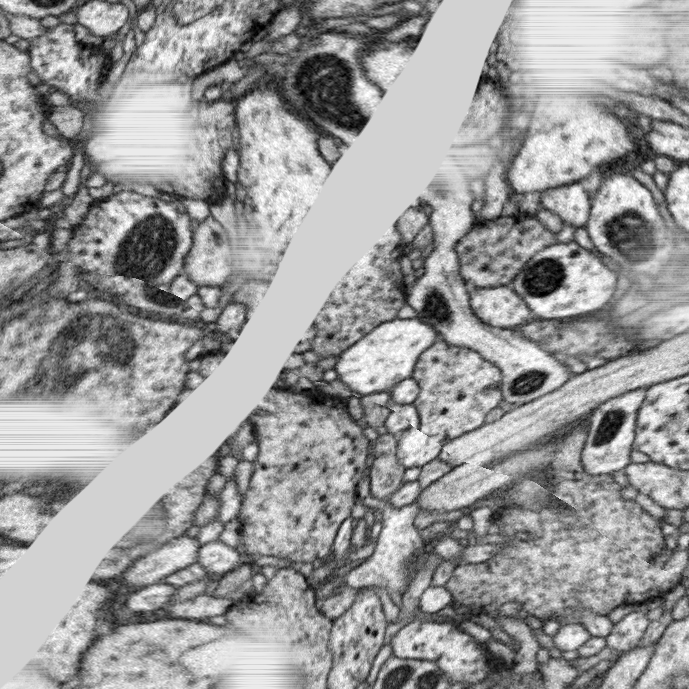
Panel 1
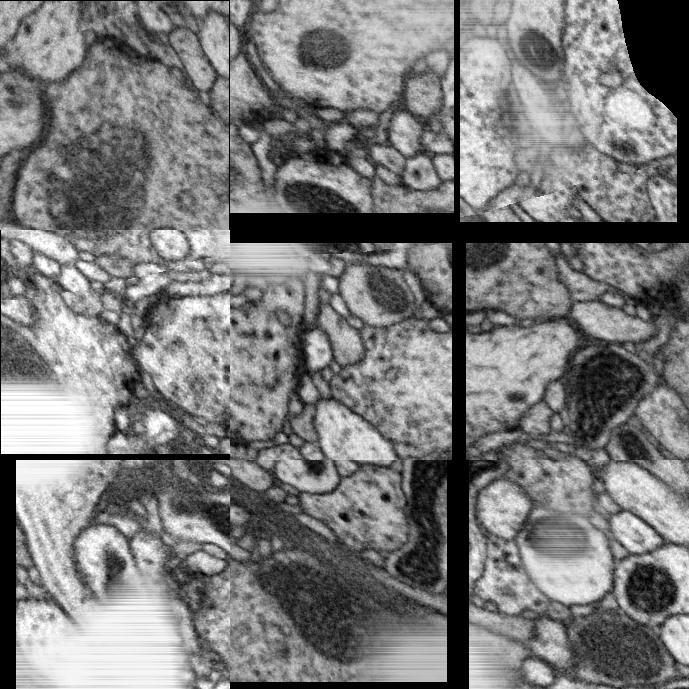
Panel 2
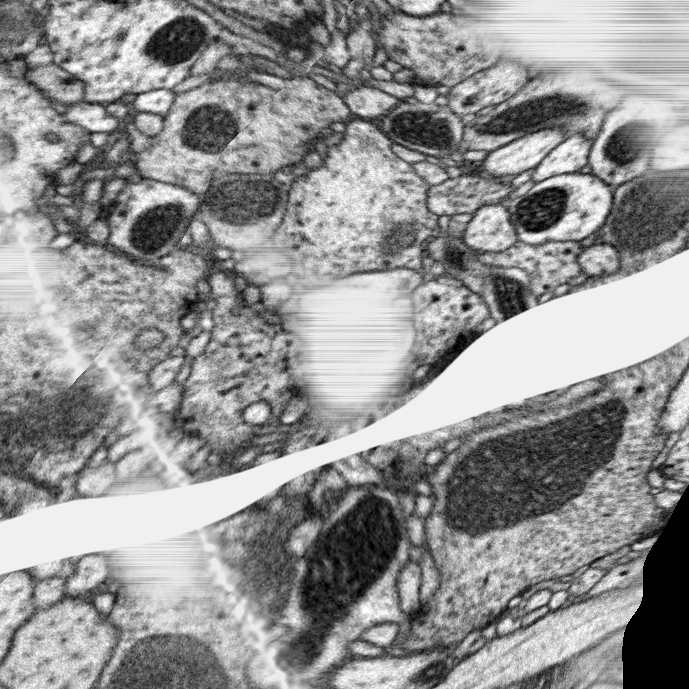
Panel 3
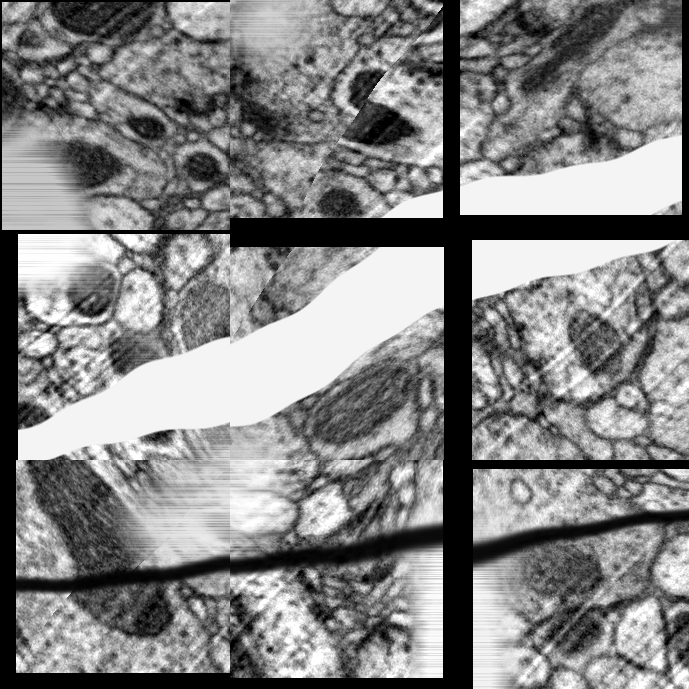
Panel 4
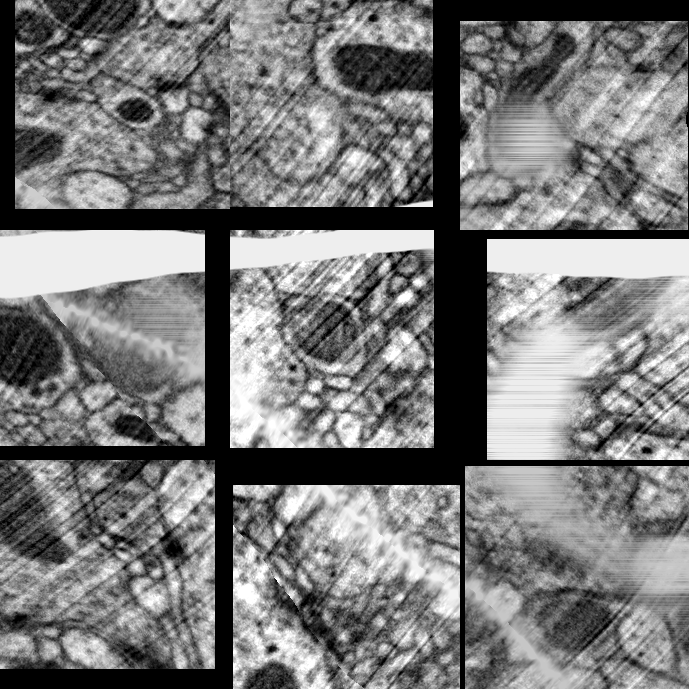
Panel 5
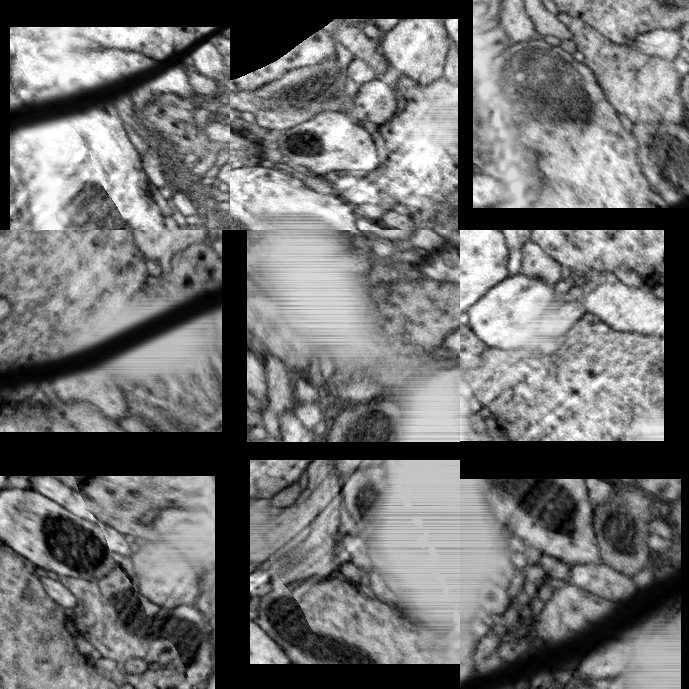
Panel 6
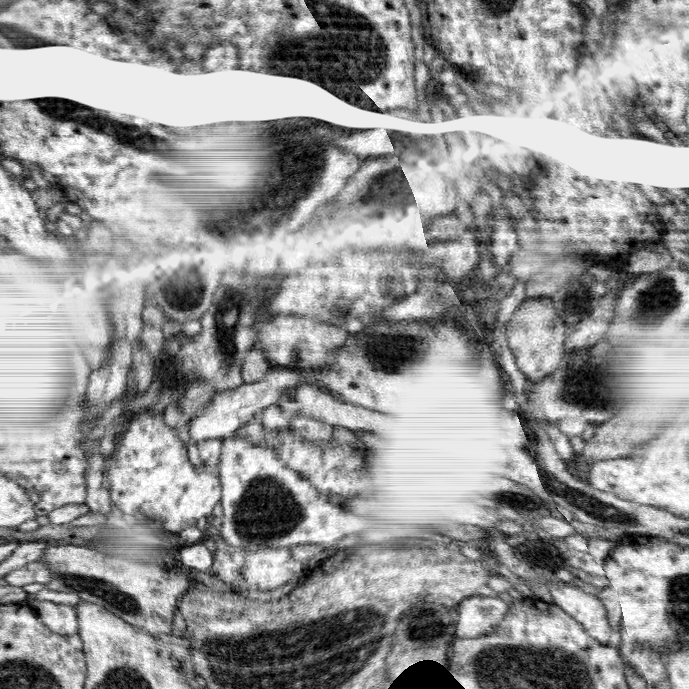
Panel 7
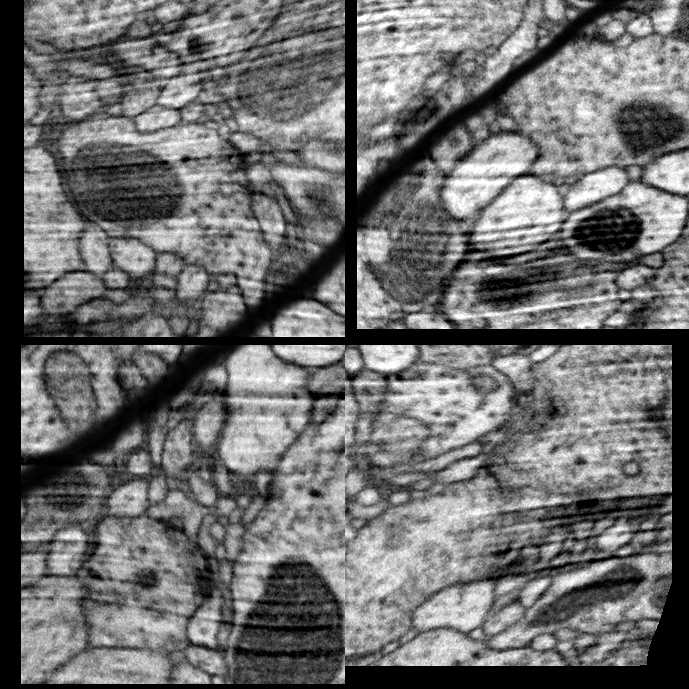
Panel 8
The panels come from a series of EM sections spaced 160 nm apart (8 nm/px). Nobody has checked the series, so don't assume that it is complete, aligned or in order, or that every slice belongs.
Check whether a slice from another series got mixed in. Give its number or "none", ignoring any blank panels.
7

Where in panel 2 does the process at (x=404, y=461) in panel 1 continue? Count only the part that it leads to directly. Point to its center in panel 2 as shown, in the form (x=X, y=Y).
(x=310, y=471)

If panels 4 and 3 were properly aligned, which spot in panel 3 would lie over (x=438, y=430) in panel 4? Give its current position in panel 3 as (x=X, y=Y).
(x=156, y=275)

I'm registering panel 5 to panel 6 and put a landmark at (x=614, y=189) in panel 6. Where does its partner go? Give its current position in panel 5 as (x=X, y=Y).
(x=262, y=365)

